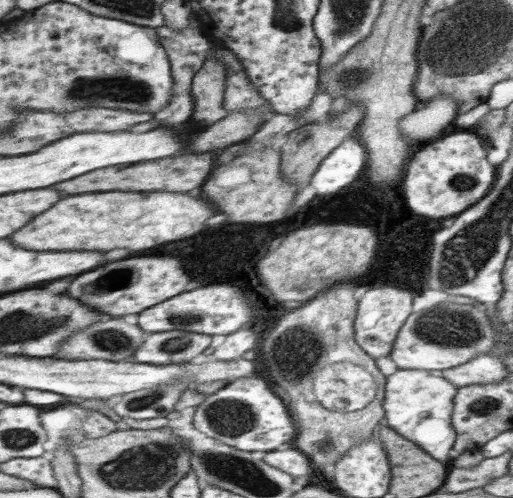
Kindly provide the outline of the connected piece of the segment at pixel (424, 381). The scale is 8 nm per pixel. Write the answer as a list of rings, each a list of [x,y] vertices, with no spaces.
[[[399,369],[387,377],[387,394],[385,395],[384,408],[388,426],[395,428],[408,440],[420,444],[428,454],[432,454],[436,460],[450,460],[450,450],[457,441],[457,432],[454,427],[452,410],[455,410],[455,399],[459,386],[442,375],[431,370],[424,369]]]

